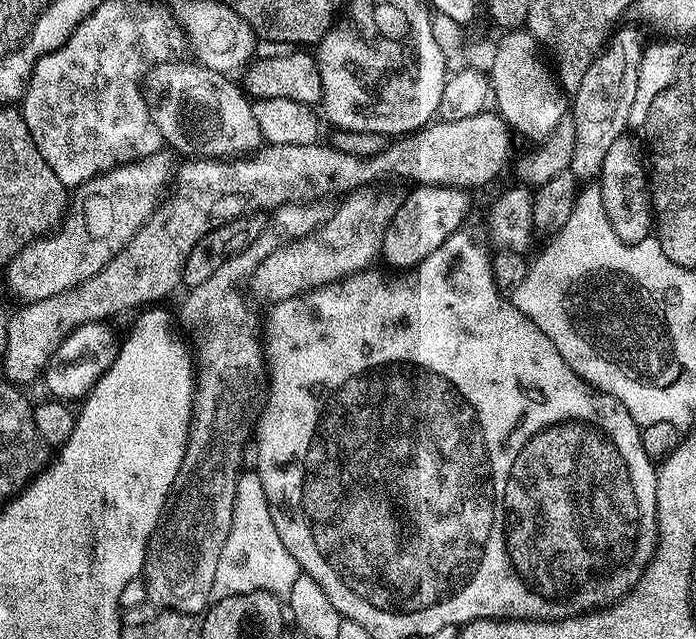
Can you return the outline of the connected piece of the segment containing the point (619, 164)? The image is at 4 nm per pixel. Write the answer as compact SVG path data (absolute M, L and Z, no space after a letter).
M628 134L622 135L607 151L598 175L598 183L602 190L604 209L610 218L610 226L614 226L618 236L628 244L636 244L653 235L654 209L650 176L645 168L646 156L642 151L641 141L631 140L630 137Z

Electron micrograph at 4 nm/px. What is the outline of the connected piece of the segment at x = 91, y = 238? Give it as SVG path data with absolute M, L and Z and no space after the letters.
M161 150L148 159L112 168L75 189L70 213L59 231L29 244L7 265L8 284L13 294L21 296L19 299L24 302L54 298L54 294L62 294L62 290L70 290L86 282L86 278L94 278L160 207L164 187L167 184L169 187L174 180L171 158L167 151Z

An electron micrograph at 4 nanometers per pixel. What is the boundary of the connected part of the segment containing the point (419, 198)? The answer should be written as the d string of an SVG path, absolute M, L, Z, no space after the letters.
M416 186L413 192L401 199L398 210L390 222L380 247L382 260L392 268L415 269L417 264L434 254L450 234L461 231L464 218L468 214L469 193L463 188L439 188L438 186Z

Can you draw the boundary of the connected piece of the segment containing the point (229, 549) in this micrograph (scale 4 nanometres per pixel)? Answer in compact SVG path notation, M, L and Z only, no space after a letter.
M255 470L241 471L238 490L234 494L234 522L230 526L230 538L226 538L226 546L222 546L222 558L218 558L212 600L247 592L272 592L286 598L290 590L294 590L294 582L301 574L300 564L290 558L290 550L282 546L282 538L278 538L278 530L274 530L260 473Z

